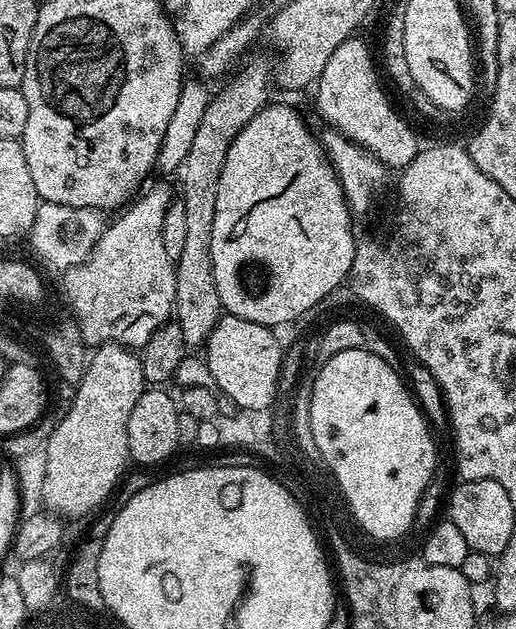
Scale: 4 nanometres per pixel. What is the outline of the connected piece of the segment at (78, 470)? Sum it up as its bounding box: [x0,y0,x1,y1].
[43,344,146,518]

